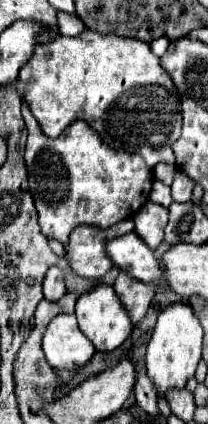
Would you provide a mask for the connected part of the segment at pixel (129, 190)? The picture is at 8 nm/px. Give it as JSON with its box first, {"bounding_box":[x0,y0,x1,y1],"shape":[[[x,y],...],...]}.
{"bounding_box":[21,96,153,246],"shape":[[[23,96],[21,100],[23,100],[21,112],[29,130],[29,138],[25,146],[25,162],[29,170],[29,192],[35,200],[43,236],[47,236],[49,240],[59,240],[65,246],[69,244],[69,236],[77,226],[81,224],[113,226],[129,216],[135,216],[145,206],[153,186],[153,170],[145,164],[145,160],[141,160],[141,156],[107,146],[85,120],[75,120],[61,136],[49,138],[41,132],[39,122],[33,118]]]}

